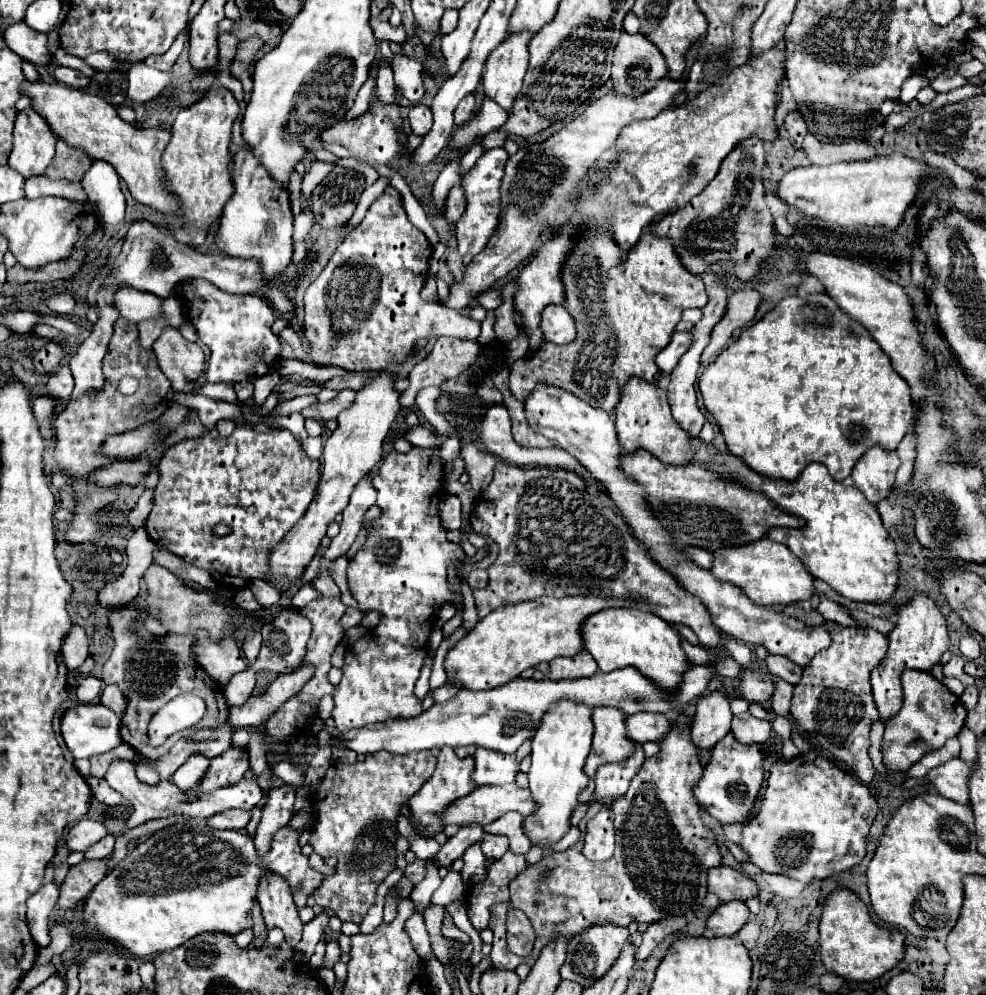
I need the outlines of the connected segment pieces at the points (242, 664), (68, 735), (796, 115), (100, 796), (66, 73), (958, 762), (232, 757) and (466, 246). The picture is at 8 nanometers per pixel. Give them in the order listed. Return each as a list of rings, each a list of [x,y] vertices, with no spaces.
[[[204,633],[198,635],[198,657],[202,669],[218,683],[226,685],[232,675],[246,669],[246,661],[234,635],[222,639],[220,643],[210,643]]]
[[[100,703],[78,705],[62,717],[62,737],[74,759],[90,759],[120,745],[120,719]]]
[[[798,109],[790,111],[786,117],[784,117],[784,133],[788,135],[788,139],[800,147],[802,145],[802,139],[806,135],[806,121],[802,117],[802,113]]]
[[[88,777],[88,785],[92,789],[92,795],[100,801],[100,803],[106,803],[106,805],[120,805],[122,803],[122,795],[118,791],[114,791],[106,781],[98,781],[94,777]]]
[[[56,65],[54,69],[54,77],[62,83],[68,83],[72,87],[86,87],[90,83],[90,79],[86,75],[82,75],[80,71],[76,69],[70,69],[70,67],[62,67],[62,65]]]
[[[954,757],[946,761],[944,765],[934,767],[926,775],[926,781],[934,785],[934,789],[940,795],[966,805],[968,803],[968,775],[970,775],[970,763],[966,763],[962,757]]]
[[[230,747],[226,753],[210,761],[210,771],[206,771],[206,779],[202,779],[202,783],[194,789],[214,791],[218,787],[230,787],[242,779],[244,773],[240,771],[246,771],[246,769],[248,769],[248,751]]]
[[[488,149],[484,155],[476,161],[476,165],[462,177],[462,187],[466,193],[466,211],[456,223],[456,239],[458,239],[458,253],[464,255],[478,255],[486,243],[490,241],[490,235],[494,235],[494,227],[498,225],[500,215],[500,181],[504,175],[504,163],[508,159],[506,149]]]

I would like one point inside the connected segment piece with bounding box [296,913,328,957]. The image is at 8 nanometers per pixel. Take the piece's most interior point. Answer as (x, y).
(314, 930)

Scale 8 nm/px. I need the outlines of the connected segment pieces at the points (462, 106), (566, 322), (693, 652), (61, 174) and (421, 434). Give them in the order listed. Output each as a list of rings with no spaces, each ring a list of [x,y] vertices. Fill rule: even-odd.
[[[466,95],[466,99],[462,99],[462,103],[458,103],[458,107],[456,107],[456,111],[454,111],[454,121],[456,121],[456,125],[462,125],[462,123],[466,123],[470,117],[472,117],[472,113],[474,113],[474,95]]]
[[[558,305],[544,307],[540,327],[542,327],[544,339],[556,345],[566,345],[576,337],[574,319],[568,315],[564,307],[558,307]]]
[[[682,637],[682,649],[686,651],[686,657],[688,657],[692,663],[708,663],[708,661],[710,661],[710,653],[708,653],[706,649],[688,643],[684,637]]]
[[[58,139],[56,143],[56,155],[52,163],[46,169],[46,177],[50,179],[70,179],[70,181],[80,181],[84,171],[90,167],[90,155],[78,147],[70,147],[64,143],[64,139]]]
[[[414,427],[414,429],[406,431],[406,439],[408,439],[414,447],[430,449],[430,447],[436,447],[436,443],[444,443],[444,441],[448,439],[448,435],[432,433],[430,429],[424,429],[424,427]]]

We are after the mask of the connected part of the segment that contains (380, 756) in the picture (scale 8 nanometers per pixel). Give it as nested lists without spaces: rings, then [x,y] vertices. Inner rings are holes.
[[[376,751],[356,763],[332,763],[320,779],[316,791],[308,799],[314,811],[310,829],[310,845],[314,853],[324,859],[336,857],[334,875],[324,877],[316,889],[314,899],[320,907],[332,909],[342,921],[360,923],[364,913],[376,901],[376,889],[396,869],[396,821],[408,807],[412,793],[431,777],[436,757],[430,751],[414,755],[394,755],[390,751]]]

